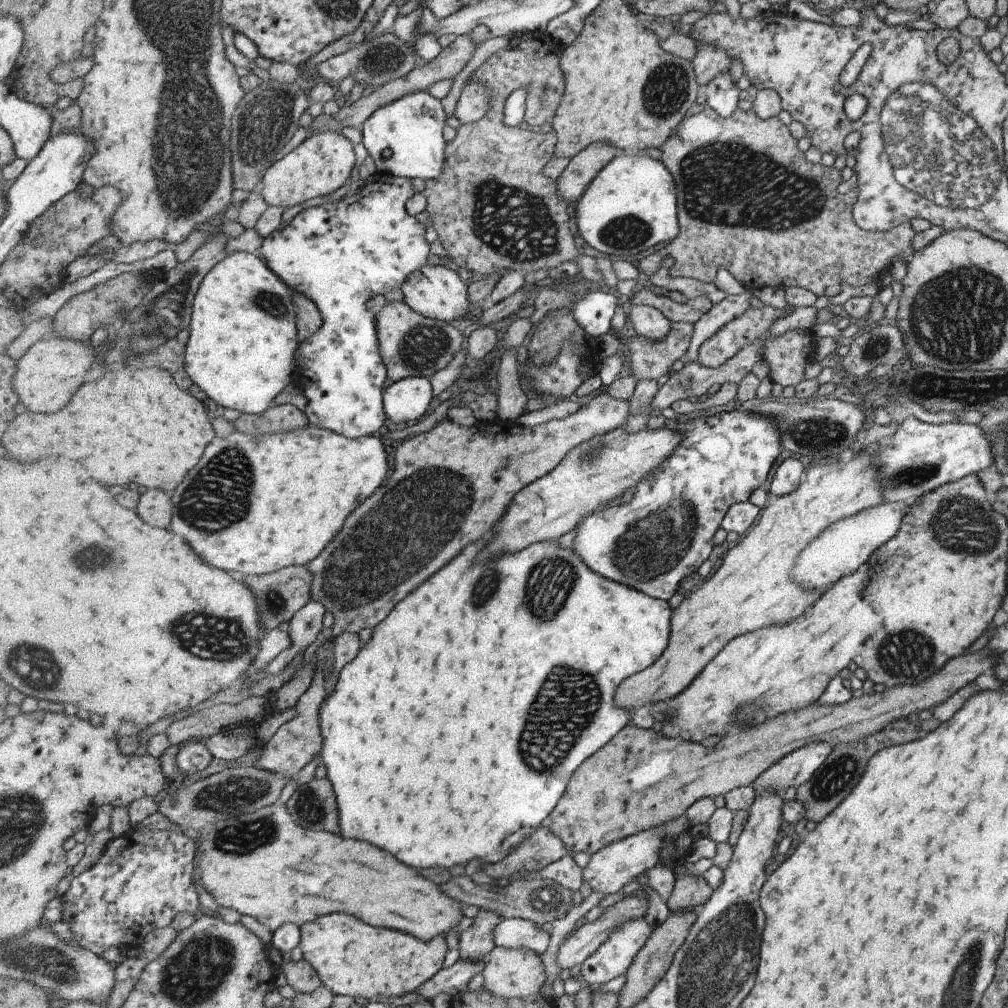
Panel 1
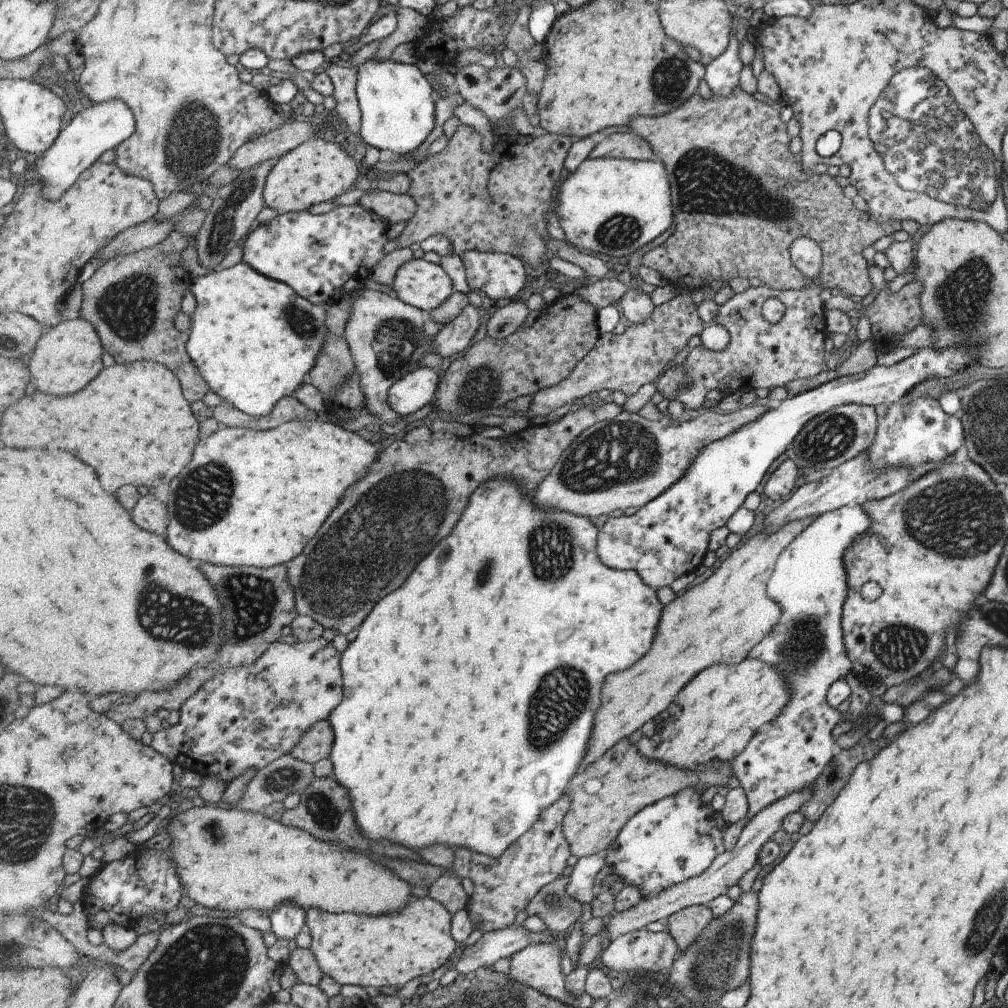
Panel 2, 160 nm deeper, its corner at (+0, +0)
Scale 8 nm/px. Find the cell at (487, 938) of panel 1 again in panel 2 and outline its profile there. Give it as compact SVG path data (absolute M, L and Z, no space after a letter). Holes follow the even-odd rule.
M565 792L553 806L542 812L541 819L535 821L534 827L511 844L498 859L469 847L456 848L453 858L454 869L457 875L469 878L473 884L468 911L474 930L477 925L483 925L486 932L513 925L517 920L517 914L521 910L526 910L537 893L563 874L569 858L573 855L564 833L564 820L571 805L572 798Z

